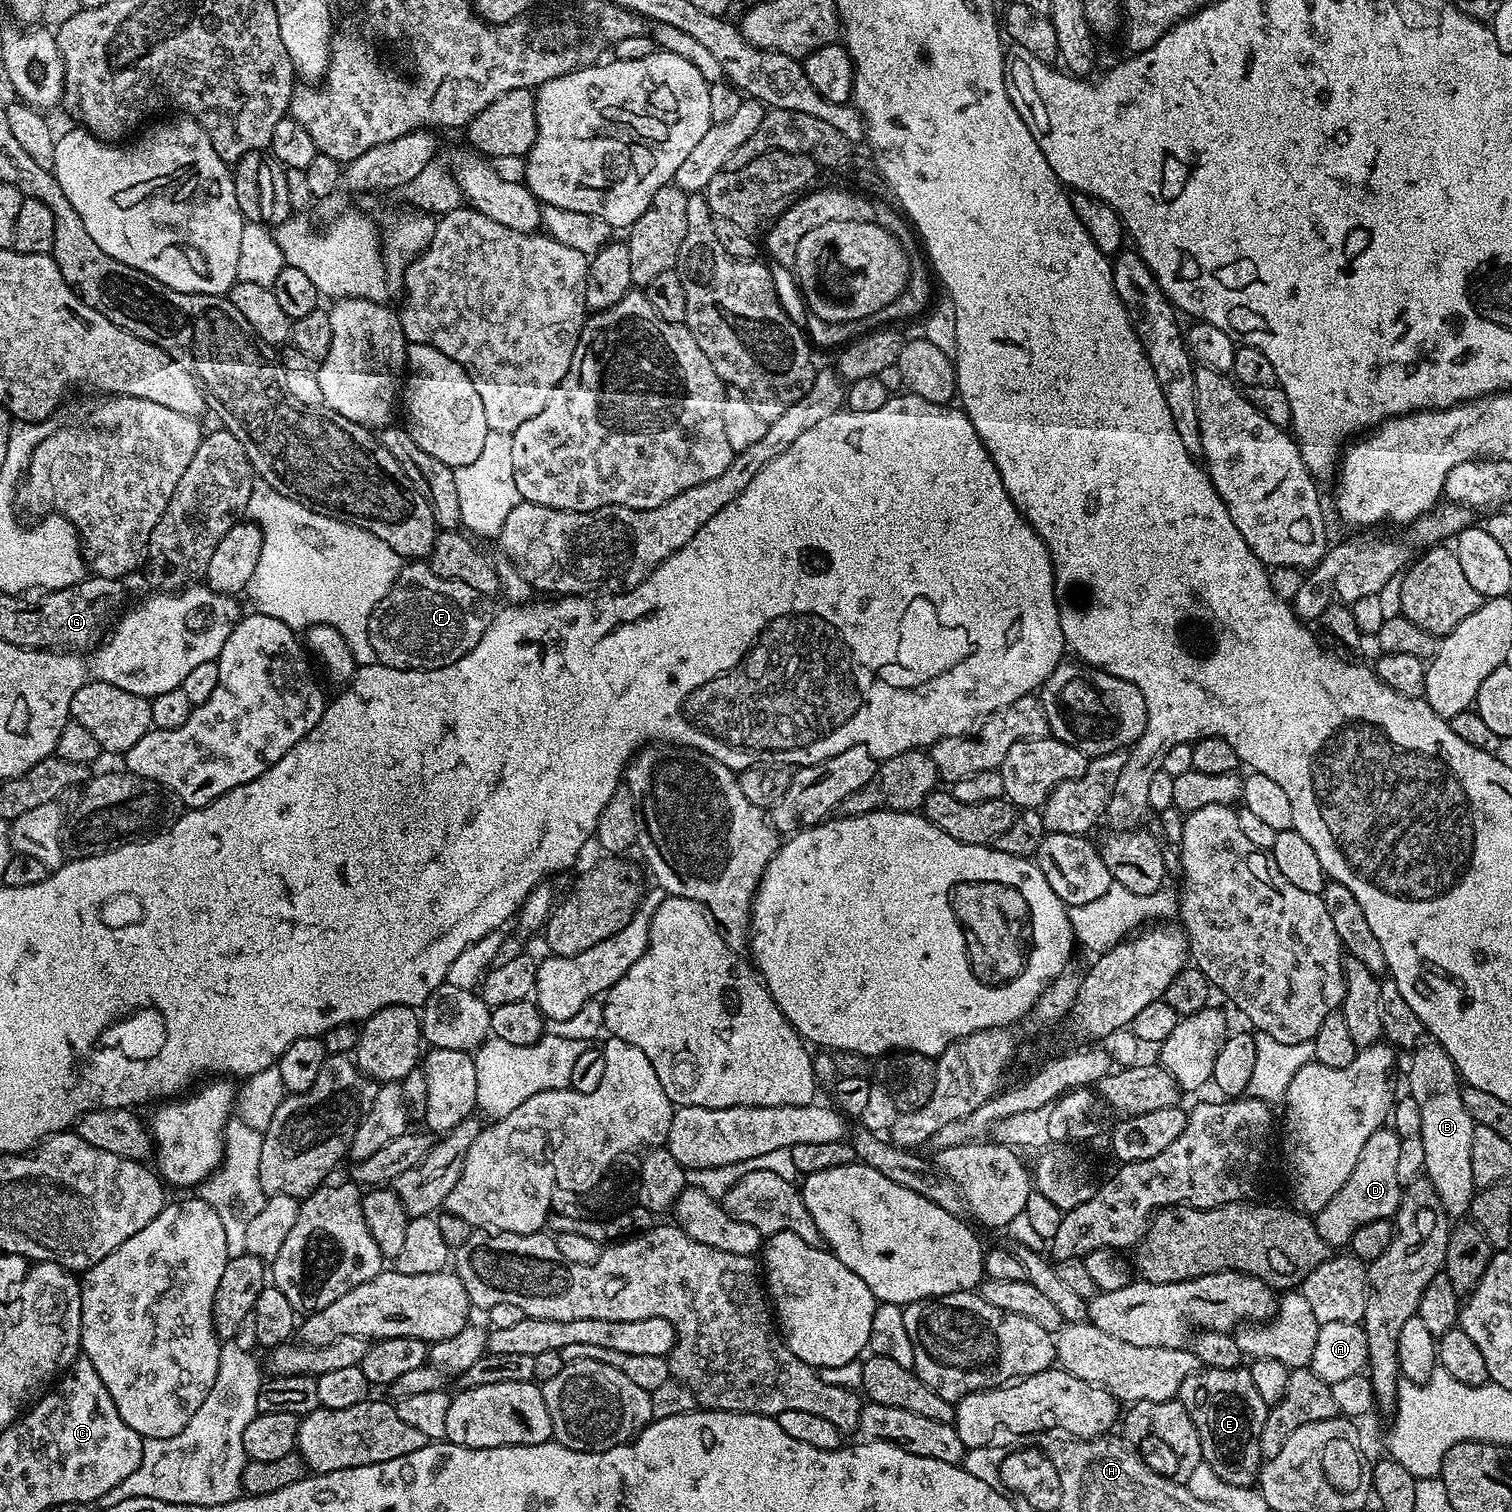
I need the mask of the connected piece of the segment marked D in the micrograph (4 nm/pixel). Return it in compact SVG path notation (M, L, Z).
M1391 1127L1379 1128L1362 1146L1362 1154L1358 1154L1358 1162L1354 1165L1354 1174L1346 1178L1346 1186L1322 1206L1320 1212L1315 1213L1318 1234L1329 1246L1336 1244L1351 1245L1354 1230L1366 1226L1366 1222L1392 1220L1400 1205L1402 1185L1398 1182L1398 1146L1401 1136Z

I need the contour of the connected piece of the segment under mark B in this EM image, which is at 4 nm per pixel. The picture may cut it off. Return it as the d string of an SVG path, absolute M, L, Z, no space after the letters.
M1425 1042L1415 1049L1411 1056L1412 1061L1408 1064L1407 1091L1414 1098L1414 1102L1418 1102L1418 1110L1422 1113L1419 1135L1422 1138L1422 1151L1426 1153L1423 1175L1434 1186L1434 1190L1438 1190L1438 1198L1442 1198L1442 1206L1449 1218L1467 1217L1472 1210L1472 1198L1478 1191L1474 1182L1474 1170L1470 1166L1470 1146L1476 1125L1472 1123L1470 1110L1466 1110L1460 1097L1462 1077L1456 1071L1450 1054L1446 1054L1441 1044Z

